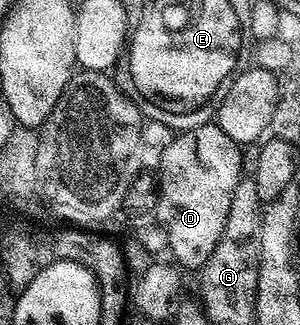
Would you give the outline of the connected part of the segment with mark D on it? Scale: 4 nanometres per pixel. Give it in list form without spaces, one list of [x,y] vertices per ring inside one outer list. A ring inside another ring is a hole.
[[[209,122],[201,126],[201,128],[189,128],[181,131],[175,138],[171,145],[163,149],[159,153],[160,156],[160,172],[158,171],[158,185],[159,185],[159,200],[154,211],[155,218],[160,219],[160,224],[164,227],[164,232],[168,235],[168,248],[172,251],[171,259],[176,261],[183,269],[196,268],[196,270],[203,269],[204,263],[208,261],[210,256],[214,254],[214,248],[218,246],[222,238],[222,232],[226,226],[226,214],[230,214],[230,198],[234,198],[234,186],[238,186],[238,182],[242,178],[240,172],[244,168],[244,160],[240,157],[242,152],[241,145],[236,144],[231,138],[220,129],[215,122]]]

